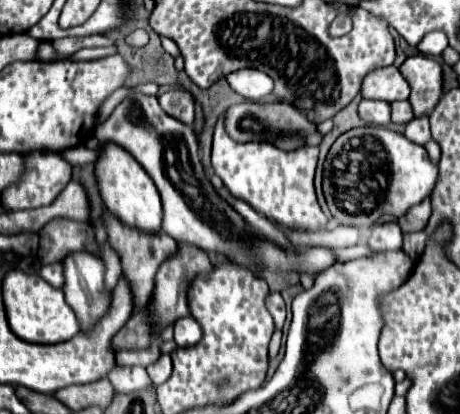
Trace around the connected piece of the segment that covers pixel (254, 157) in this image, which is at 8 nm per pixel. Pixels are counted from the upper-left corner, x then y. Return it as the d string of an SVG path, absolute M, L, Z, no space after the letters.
M221 113L215 135L213 135L213 155L211 163L215 173L223 179L225 187L237 197L247 201L257 213L275 221L283 227L321 231L327 223L323 215L313 177L317 169L317 147L301 147L295 151L281 151L269 143L237 143L225 131L225 113Z

